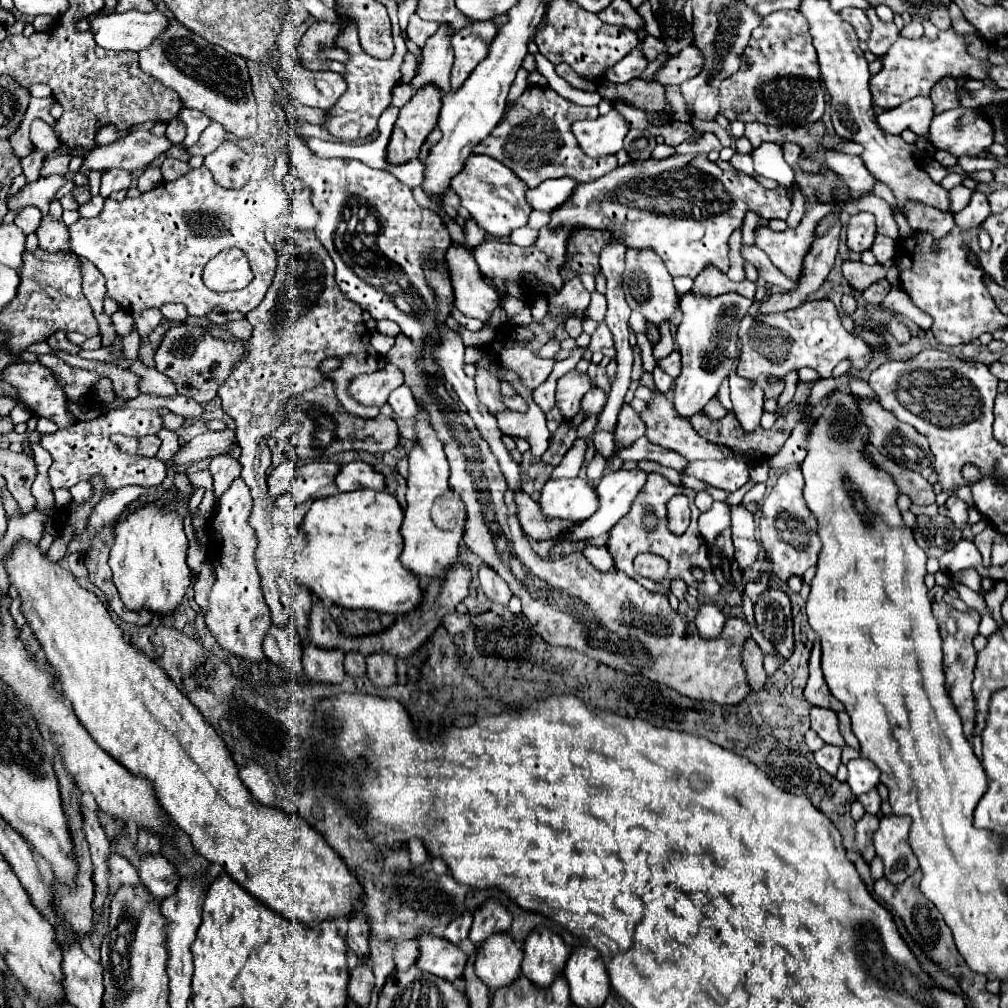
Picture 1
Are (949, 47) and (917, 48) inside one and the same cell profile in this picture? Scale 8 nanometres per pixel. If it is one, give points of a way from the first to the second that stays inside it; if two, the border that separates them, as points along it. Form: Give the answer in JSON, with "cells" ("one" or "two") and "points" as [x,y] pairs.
{"cells":"one","points":[[933,44]]}

